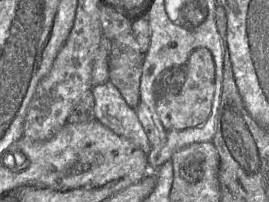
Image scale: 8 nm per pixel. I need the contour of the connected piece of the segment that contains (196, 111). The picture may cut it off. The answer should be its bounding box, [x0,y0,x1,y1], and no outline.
[155,48,215,130]

